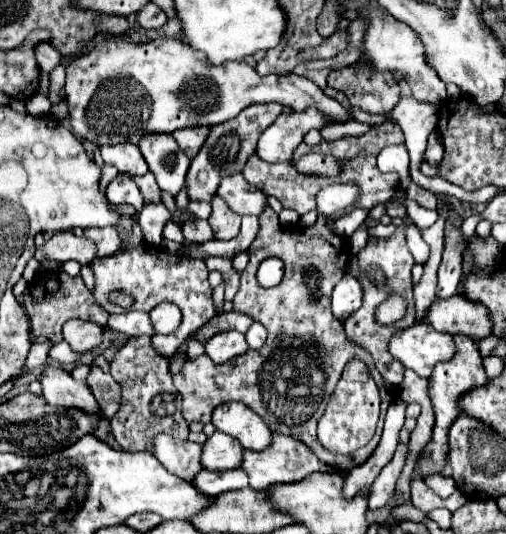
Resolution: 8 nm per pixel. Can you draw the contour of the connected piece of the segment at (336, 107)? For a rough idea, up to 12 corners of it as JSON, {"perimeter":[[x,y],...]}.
{"perimeter":[[175,38],[67,64],[79,138],[221,124],[251,104],[347,108],[297,74],[211,66]]}

